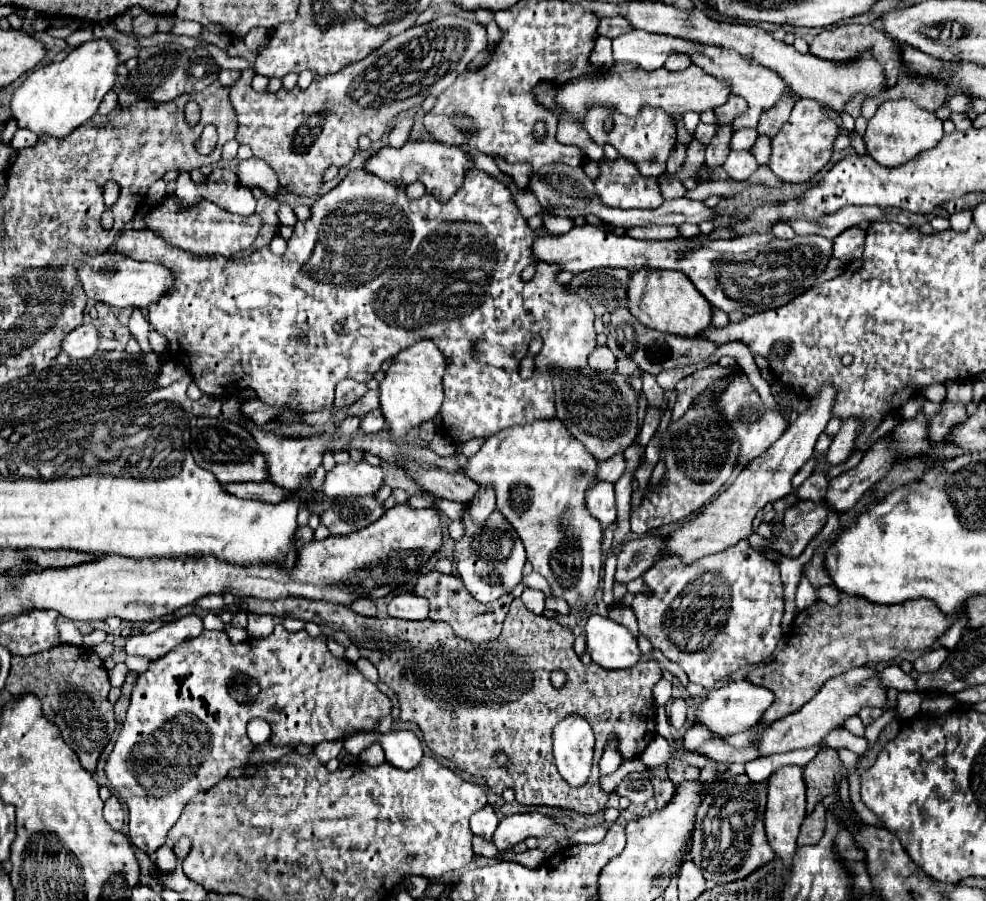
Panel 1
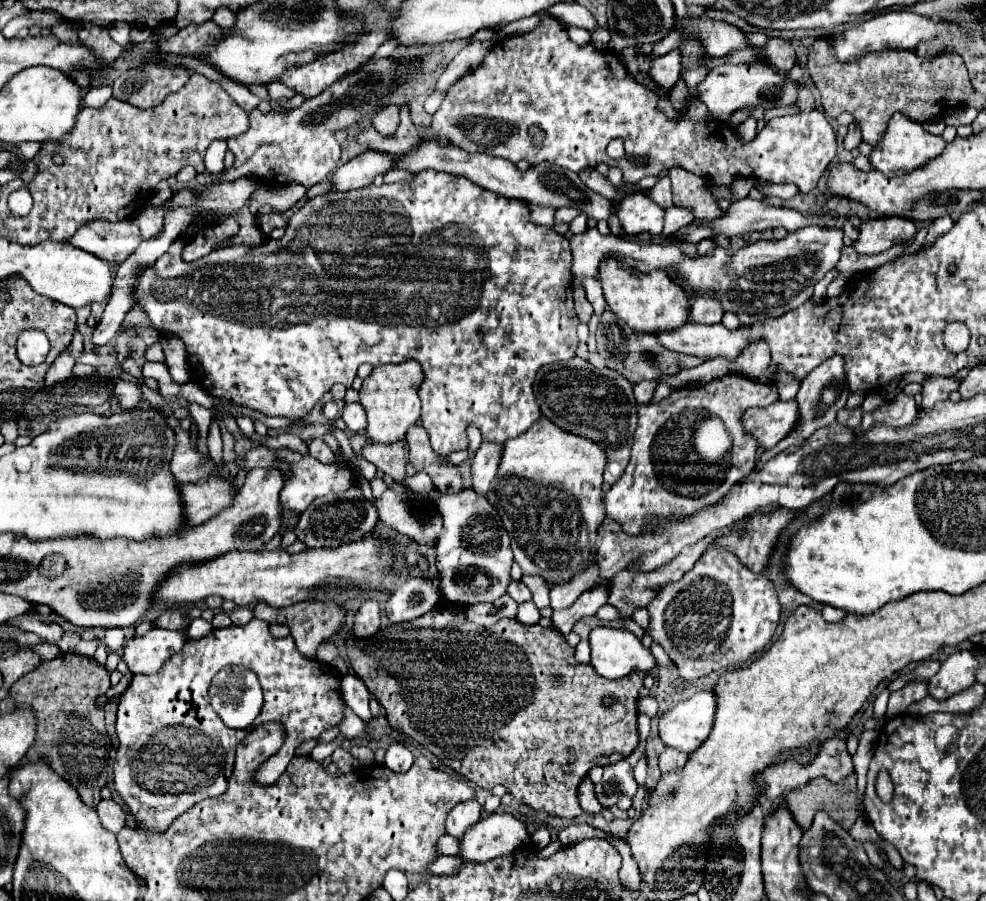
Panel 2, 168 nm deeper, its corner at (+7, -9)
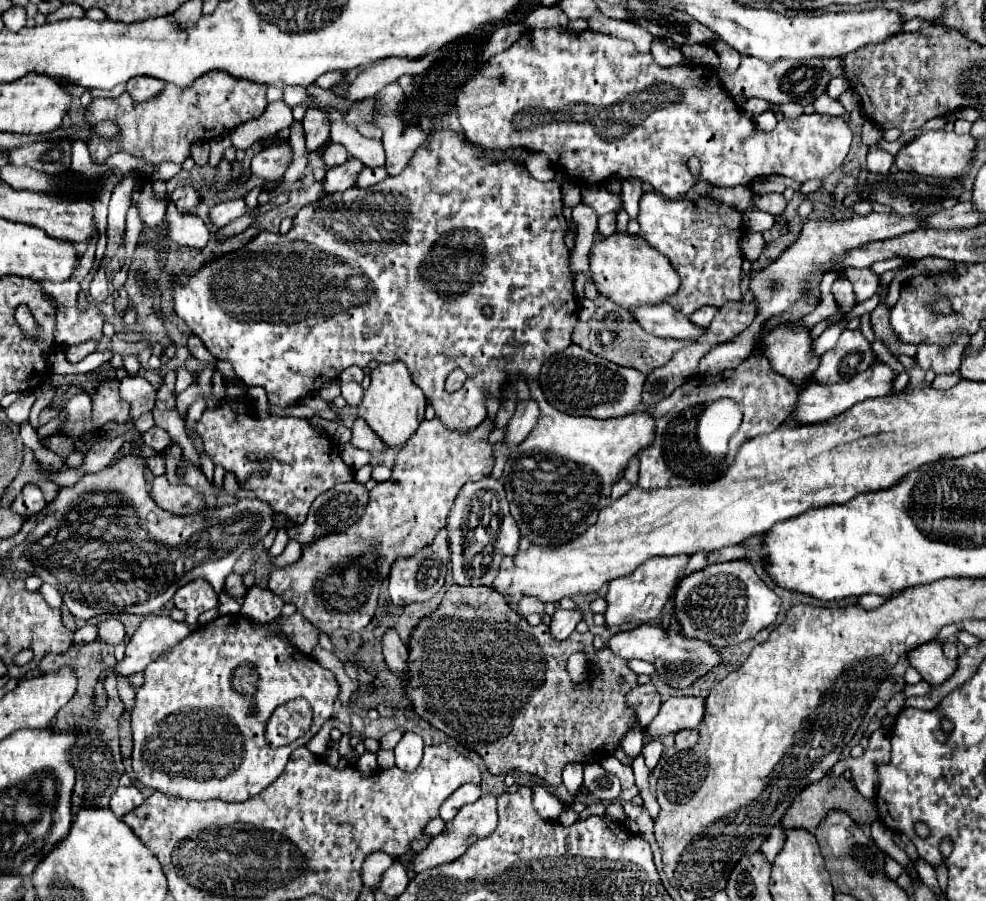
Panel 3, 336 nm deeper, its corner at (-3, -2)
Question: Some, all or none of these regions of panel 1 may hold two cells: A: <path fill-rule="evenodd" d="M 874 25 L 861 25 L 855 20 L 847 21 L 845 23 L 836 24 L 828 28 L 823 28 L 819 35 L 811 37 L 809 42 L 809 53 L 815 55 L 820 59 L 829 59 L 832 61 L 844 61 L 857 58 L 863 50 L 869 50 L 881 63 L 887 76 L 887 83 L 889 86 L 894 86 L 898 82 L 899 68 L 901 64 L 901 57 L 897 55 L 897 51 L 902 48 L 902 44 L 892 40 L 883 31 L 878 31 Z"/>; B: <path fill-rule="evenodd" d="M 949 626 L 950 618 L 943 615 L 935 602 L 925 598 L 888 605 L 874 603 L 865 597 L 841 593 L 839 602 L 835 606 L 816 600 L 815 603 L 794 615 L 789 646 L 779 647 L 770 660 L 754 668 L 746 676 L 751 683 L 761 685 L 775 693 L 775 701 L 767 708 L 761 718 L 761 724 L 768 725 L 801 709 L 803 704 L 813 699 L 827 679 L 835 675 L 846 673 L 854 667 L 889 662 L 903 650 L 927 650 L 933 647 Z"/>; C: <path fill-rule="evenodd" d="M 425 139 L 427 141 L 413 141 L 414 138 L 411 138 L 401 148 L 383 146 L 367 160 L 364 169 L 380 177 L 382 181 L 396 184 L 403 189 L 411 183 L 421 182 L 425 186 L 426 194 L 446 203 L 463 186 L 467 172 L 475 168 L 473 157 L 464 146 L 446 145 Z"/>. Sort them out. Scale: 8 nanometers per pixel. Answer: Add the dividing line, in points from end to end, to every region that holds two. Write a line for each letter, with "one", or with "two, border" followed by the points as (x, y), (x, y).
A: one
B: one
C: one

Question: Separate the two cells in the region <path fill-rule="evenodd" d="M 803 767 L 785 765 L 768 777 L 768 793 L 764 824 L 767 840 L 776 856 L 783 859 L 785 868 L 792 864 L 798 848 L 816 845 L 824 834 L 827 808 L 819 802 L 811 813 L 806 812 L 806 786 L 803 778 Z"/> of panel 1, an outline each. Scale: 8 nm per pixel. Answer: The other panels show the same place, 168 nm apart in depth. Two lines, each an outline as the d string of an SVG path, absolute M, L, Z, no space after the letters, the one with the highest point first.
M785 765L768 777L768 793L766 810L764 811L764 824L767 840L776 856L783 859L785 868L792 864L792 859L798 849L797 839L801 822L806 812L806 786L803 778L803 767L799 765Z
M819 802L814 811L803 818L797 839L798 848L816 845L822 839L826 825L826 812L827 808Z

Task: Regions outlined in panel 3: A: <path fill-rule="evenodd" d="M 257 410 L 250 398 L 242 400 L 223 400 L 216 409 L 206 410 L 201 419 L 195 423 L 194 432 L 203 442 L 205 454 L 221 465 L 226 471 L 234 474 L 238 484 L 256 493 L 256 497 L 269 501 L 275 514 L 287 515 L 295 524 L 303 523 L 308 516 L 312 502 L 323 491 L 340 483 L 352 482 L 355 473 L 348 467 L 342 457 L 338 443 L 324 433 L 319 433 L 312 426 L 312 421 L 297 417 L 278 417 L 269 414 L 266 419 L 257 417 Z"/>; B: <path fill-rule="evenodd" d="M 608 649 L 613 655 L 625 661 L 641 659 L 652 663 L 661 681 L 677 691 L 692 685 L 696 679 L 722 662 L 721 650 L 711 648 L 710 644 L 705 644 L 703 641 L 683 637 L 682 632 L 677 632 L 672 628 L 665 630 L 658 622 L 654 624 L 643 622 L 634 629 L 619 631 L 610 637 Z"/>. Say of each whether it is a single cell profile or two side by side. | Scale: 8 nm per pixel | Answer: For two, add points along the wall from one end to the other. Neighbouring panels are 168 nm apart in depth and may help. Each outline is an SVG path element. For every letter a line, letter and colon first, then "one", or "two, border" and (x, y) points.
A: one
B: one

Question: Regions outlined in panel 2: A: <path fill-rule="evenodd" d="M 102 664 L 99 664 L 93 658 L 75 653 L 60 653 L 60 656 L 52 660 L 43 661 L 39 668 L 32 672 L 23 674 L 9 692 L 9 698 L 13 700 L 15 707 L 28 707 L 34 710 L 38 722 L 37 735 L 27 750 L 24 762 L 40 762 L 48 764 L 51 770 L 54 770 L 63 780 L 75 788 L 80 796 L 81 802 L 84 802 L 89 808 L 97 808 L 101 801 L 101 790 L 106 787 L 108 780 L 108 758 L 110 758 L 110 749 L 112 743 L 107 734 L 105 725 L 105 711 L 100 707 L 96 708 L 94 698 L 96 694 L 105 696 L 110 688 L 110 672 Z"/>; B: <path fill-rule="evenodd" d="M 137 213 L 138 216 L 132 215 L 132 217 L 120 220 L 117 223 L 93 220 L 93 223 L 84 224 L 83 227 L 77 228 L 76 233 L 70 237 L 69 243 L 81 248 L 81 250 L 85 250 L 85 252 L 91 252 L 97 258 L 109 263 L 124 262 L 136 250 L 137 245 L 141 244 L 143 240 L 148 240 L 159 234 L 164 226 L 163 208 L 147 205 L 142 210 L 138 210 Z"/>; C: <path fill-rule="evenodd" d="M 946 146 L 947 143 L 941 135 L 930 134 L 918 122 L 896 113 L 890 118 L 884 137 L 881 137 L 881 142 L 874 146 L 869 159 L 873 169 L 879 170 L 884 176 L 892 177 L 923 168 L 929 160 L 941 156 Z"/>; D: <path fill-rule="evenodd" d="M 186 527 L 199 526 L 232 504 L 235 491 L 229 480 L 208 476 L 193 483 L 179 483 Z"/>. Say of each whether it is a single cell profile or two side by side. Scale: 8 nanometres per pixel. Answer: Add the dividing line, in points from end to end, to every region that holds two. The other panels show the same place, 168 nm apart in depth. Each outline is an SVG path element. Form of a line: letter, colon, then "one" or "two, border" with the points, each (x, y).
A: one
B: one
C: one
D: one

